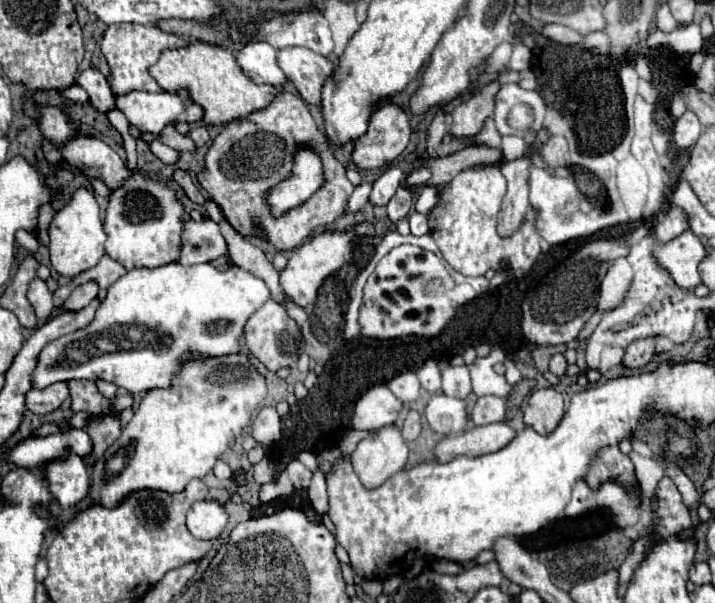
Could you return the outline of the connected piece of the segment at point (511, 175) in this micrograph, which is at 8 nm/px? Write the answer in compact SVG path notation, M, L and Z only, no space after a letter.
M522 155L520 159L506 161L500 165L500 169L508 181L508 193L504 197L504 203L502 203L502 209L498 215L498 233L500 235L512 235L528 213L530 167L532 167L532 161L528 155Z

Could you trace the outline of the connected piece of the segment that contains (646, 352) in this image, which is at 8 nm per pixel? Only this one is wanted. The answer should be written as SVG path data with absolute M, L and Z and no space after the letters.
M638 339L626 347L626 355L624 355L622 363L628 369L638 369L638 367L644 367L646 363L650 363L654 357L656 357L654 339Z

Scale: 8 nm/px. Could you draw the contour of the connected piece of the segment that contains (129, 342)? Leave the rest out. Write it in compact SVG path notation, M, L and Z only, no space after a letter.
M170 263L156 269L132 269L108 289L106 299L88 327L52 341L40 353L38 367L34 369L34 387L44 389L50 383L70 379L102 379L116 383L134 395L154 387L170 389L172 377L182 371L184 353L200 353L204 359L240 353L246 321L268 299L270 291L266 283L236 265L230 265L228 271L218 271L212 263L192 267Z

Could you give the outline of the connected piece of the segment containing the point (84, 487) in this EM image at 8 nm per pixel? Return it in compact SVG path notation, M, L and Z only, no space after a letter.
M70 453L66 459L54 459L46 463L46 481L50 487L52 501L56 505L72 507L80 503L90 489L88 469L82 457Z

